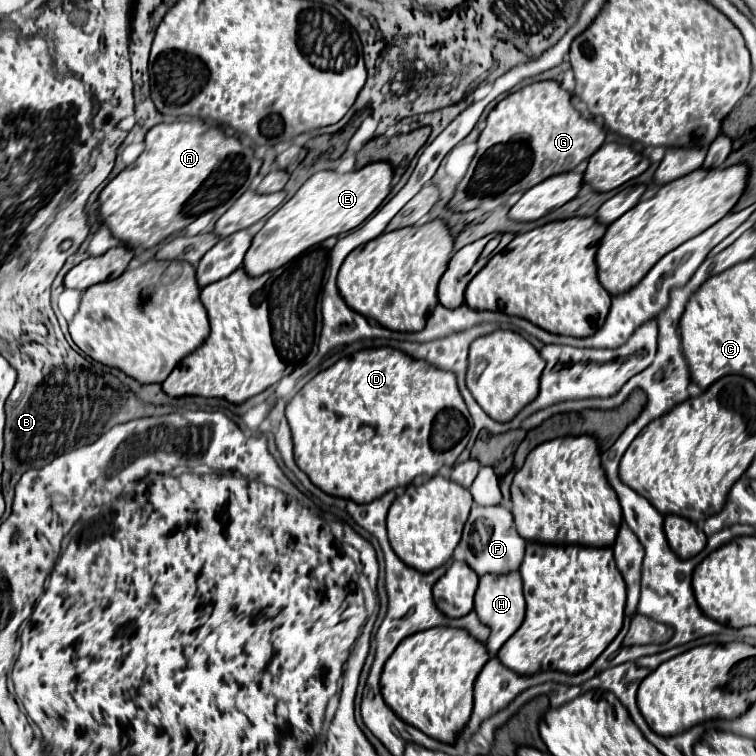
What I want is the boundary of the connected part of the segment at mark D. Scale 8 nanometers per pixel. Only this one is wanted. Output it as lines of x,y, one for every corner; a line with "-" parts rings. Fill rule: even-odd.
380,347
380,349
364,349
358,351
352,357
344,357
338,363
334,363
332,367
328,367
326,371
320,371
312,381
308,381
286,405
286,419
288,425
292,429
292,437
294,437
294,459
298,463
298,467
310,477
310,481
320,487
322,491
326,491
328,495
336,495
336,497
344,497
344,499
352,499
354,503
370,503
374,499
378,499
380,495
384,495
386,491
394,489
394,487
404,487
408,483
412,483
414,477
418,475
428,475
434,477
444,465
454,465
456,459
460,457
460,453
466,449
468,441
470,441
470,427
472,427
472,419
470,413
466,409
466,403
456,387
456,375
452,371
442,371
436,367
430,367
430,363
422,363
422,359
410,359
410,355
392,349
392,347

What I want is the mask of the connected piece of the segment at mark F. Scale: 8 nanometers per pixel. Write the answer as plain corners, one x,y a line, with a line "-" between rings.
498,503
494,507
474,505
472,511
470,511
470,517
464,525
460,547
464,551
464,561
478,575
486,575
486,573
516,571
522,563
526,541
518,535
516,527
514,527
514,521
512,521
512,513
502,503

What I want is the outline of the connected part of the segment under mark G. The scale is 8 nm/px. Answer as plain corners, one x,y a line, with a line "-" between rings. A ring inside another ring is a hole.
538,81
502,99
486,119
486,127
478,139
478,151
470,163
466,179
462,181
462,185
456,187
450,207
456,211
470,211
478,207
482,199
488,195
498,195
506,189
510,189
510,195
516,191
526,191
544,181
546,177
572,171
580,161
596,153
600,145
606,141
606,131
602,125
596,125
596,121
584,119
582,113
572,107
570,97
572,95
566,89
562,89
558,81

